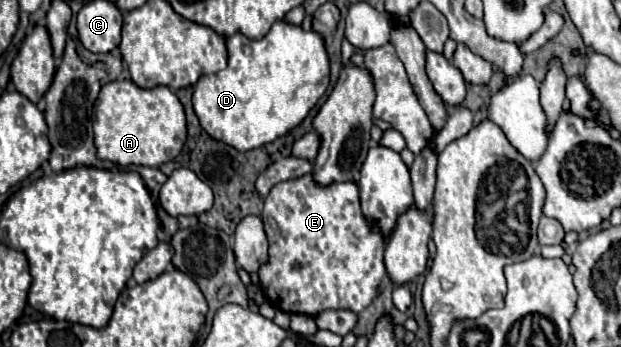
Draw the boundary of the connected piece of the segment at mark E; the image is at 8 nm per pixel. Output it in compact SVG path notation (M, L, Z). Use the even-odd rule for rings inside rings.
M308 173L308 175L302 175L300 179L290 179L290 181L278 183L276 187L272 187L268 197L264 199L262 221L264 221L264 231L268 235L268 241L270 241L270 261L258 271L258 275L260 275L260 283L262 283L262 289L264 289L266 297L268 297L268 301L274 301L272 305L276 309L282 309L282 311L288 311L288 313L302 313L302 315L310 315L310 317L316 317L318 313L322 313L326 309L350 309L354 313L360 313L362 309L366 309L378 297L380 283L382 283L382 279L386 275L386 267L384 267L386 239L384 239L382 231L374 231L376 221L364 217L364 213L360 209L360 191L358 191L358 185L354 181L320 185L320 183L316 183L312 179L312 173Z

